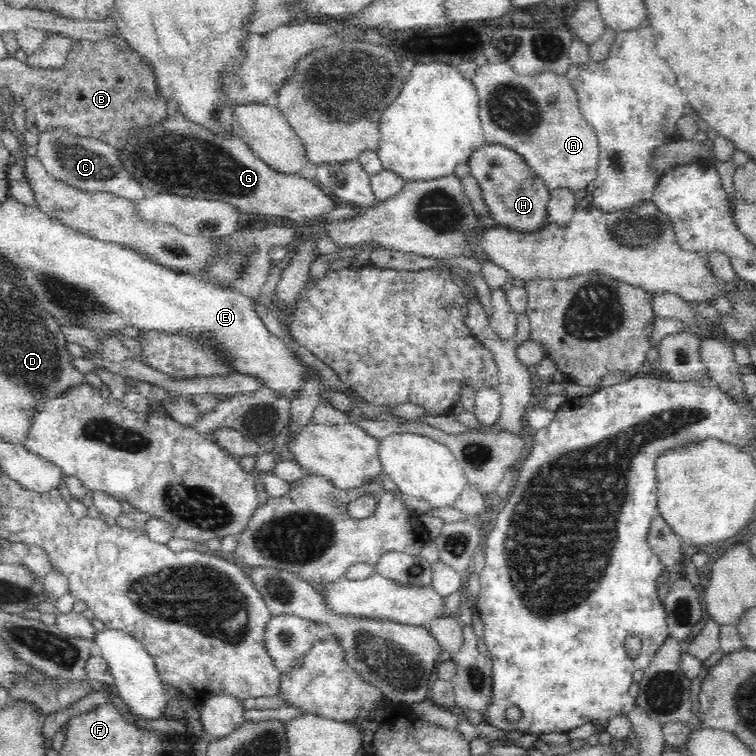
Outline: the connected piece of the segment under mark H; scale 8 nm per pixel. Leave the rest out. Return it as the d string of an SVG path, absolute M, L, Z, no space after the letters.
M486 144L470 156L471 175L478 180L486 203L498 224L508 225L520 231L533 231L544 228L547 222L547 204L550 191L544 181L536 176L526 161L507 146Z

